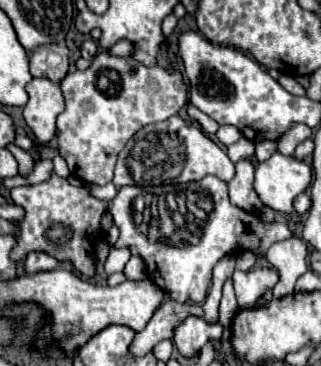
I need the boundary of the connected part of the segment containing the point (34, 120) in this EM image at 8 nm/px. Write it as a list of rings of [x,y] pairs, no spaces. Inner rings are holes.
[[[33,78],[27,84],[27,94],[29,102],[23,110],[23,118],[35,134],[35,146],[43,146],[55,136],[55,118],[65,108],[61,88],[47,78]]]

